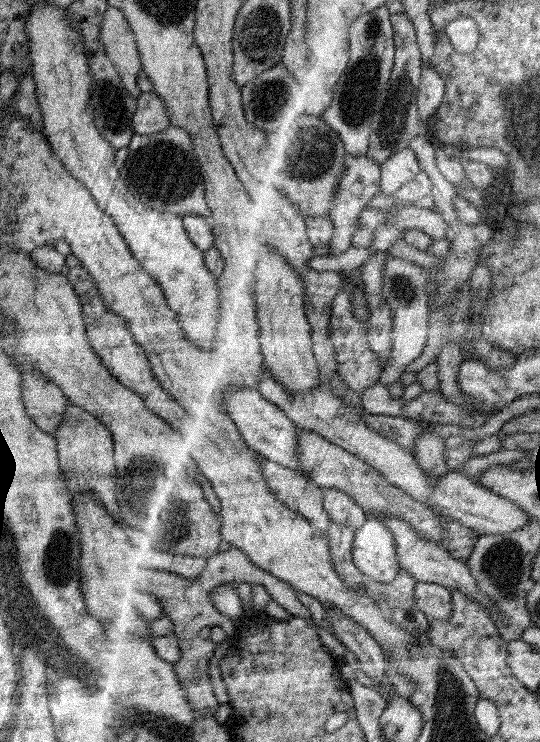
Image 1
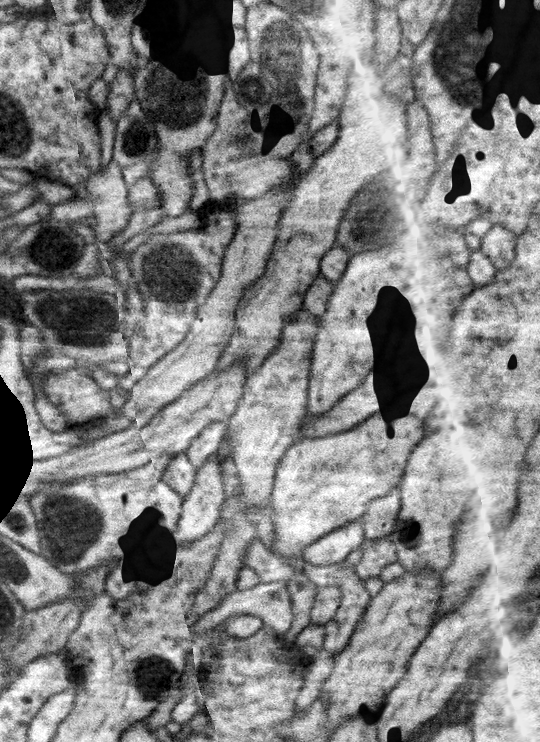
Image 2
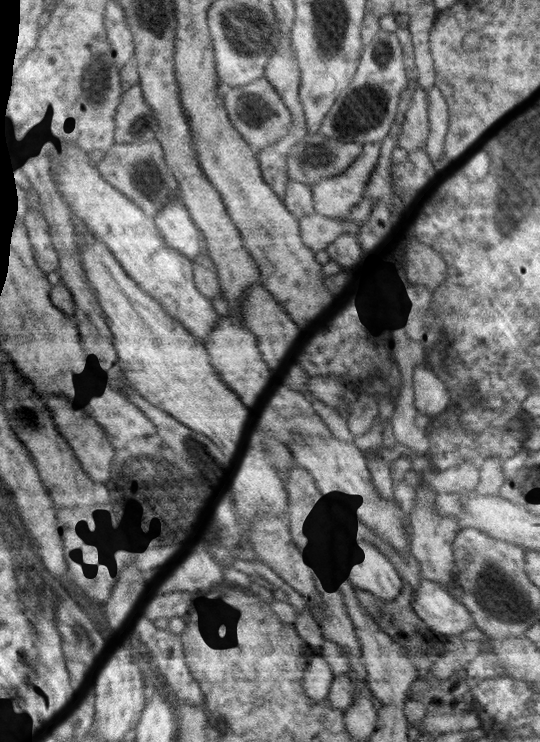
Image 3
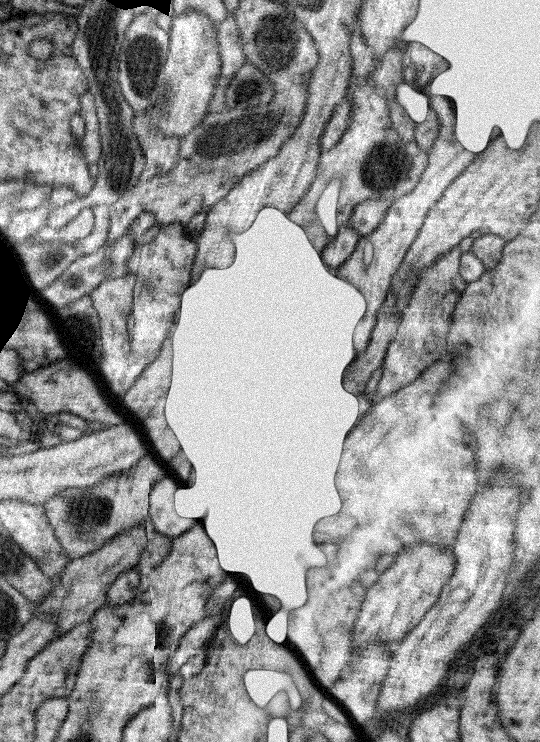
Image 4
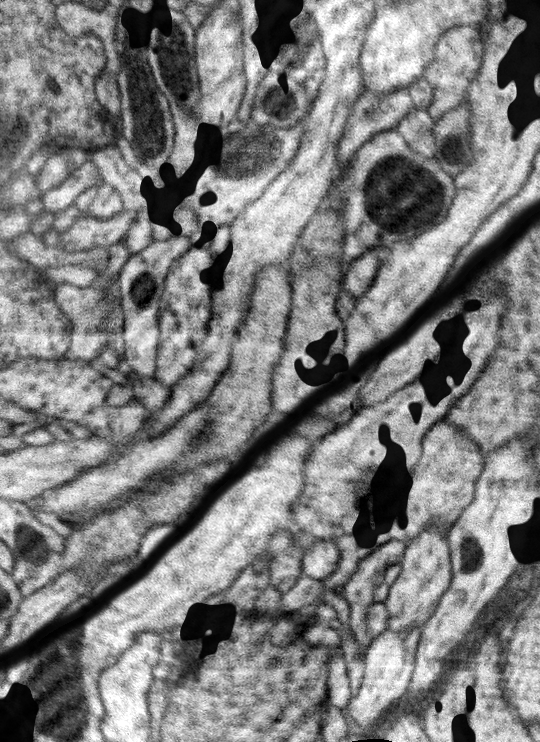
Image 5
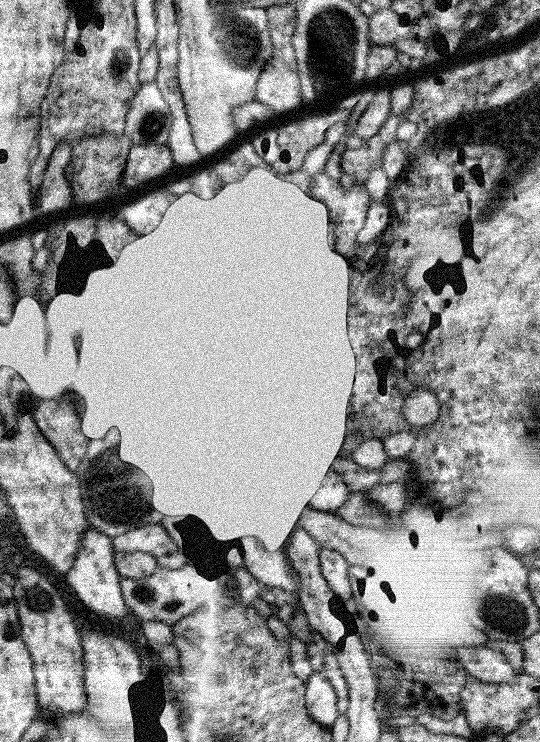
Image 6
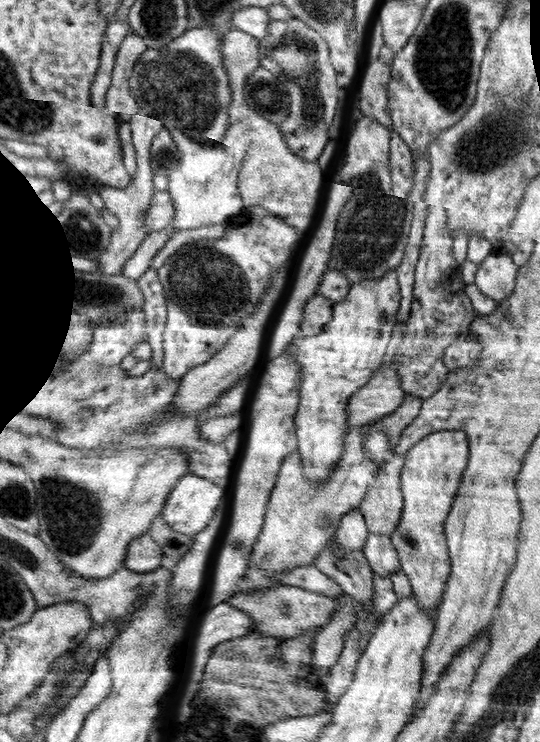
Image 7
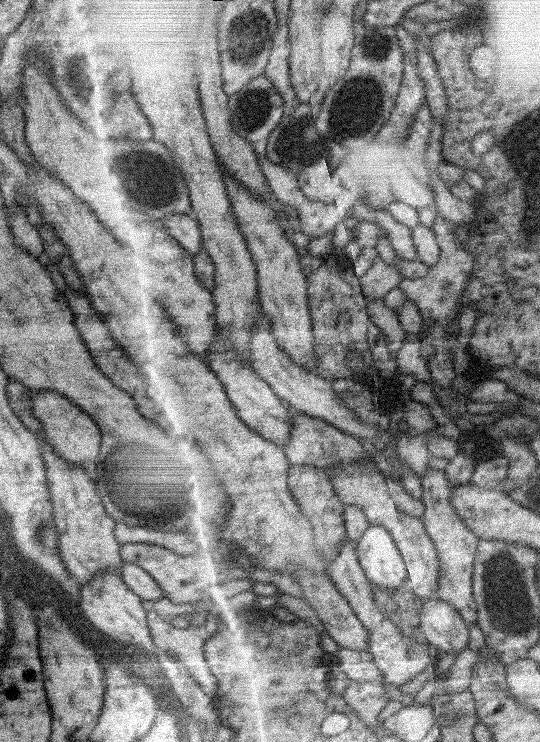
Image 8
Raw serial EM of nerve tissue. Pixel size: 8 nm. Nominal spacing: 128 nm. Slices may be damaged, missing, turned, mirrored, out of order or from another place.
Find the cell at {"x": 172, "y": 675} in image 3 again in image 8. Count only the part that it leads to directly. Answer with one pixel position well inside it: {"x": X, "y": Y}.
{"x": 185, "y": 645}

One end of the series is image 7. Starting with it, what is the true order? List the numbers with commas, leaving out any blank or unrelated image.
7, 2, 4, 5, 1, 8, 3, 6

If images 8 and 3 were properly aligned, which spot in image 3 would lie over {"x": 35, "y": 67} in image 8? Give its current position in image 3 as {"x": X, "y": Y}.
{"x": 47, "y": 93}

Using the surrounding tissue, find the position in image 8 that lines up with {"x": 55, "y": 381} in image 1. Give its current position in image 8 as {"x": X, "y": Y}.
{"x": 36, "y": 374}

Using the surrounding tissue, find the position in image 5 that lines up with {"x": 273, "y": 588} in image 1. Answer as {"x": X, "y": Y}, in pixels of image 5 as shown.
{"x": 265, "y": 577}

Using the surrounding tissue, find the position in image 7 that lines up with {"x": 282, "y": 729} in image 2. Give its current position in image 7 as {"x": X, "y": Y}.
{"x": 298, "y": 737}

